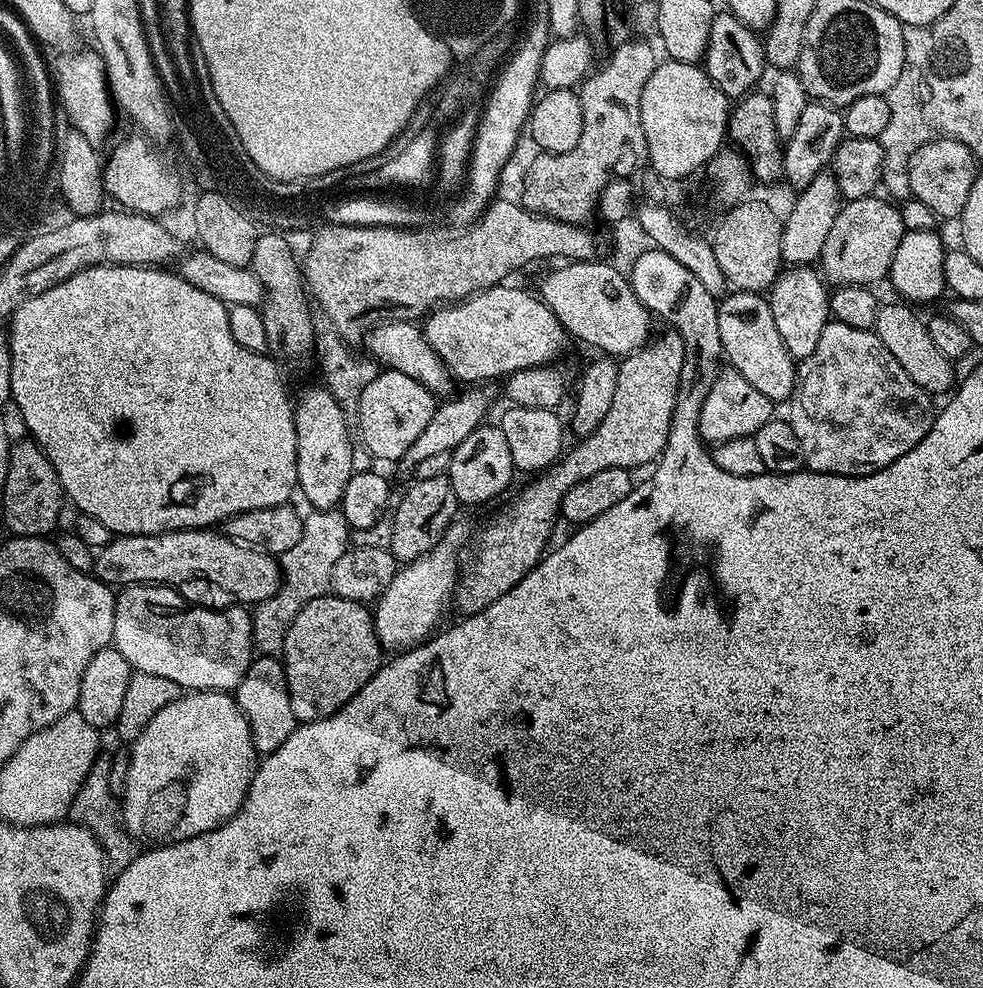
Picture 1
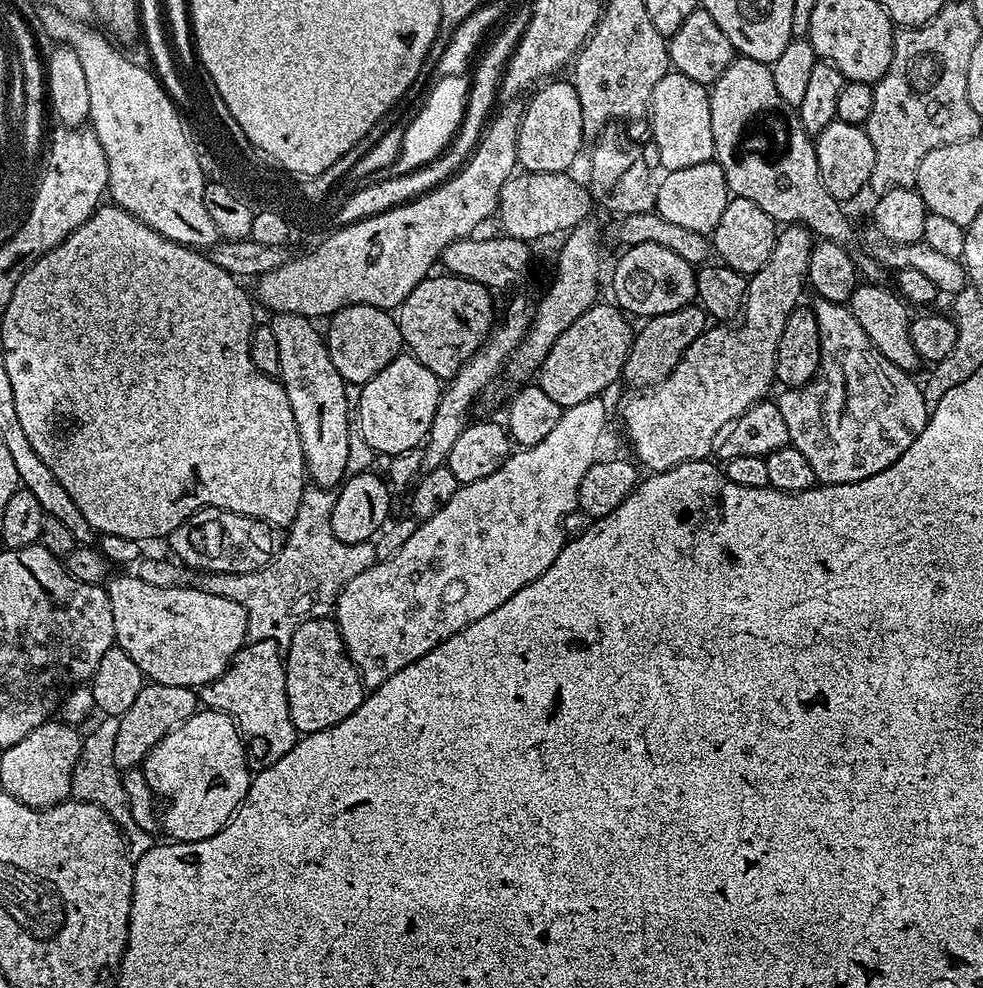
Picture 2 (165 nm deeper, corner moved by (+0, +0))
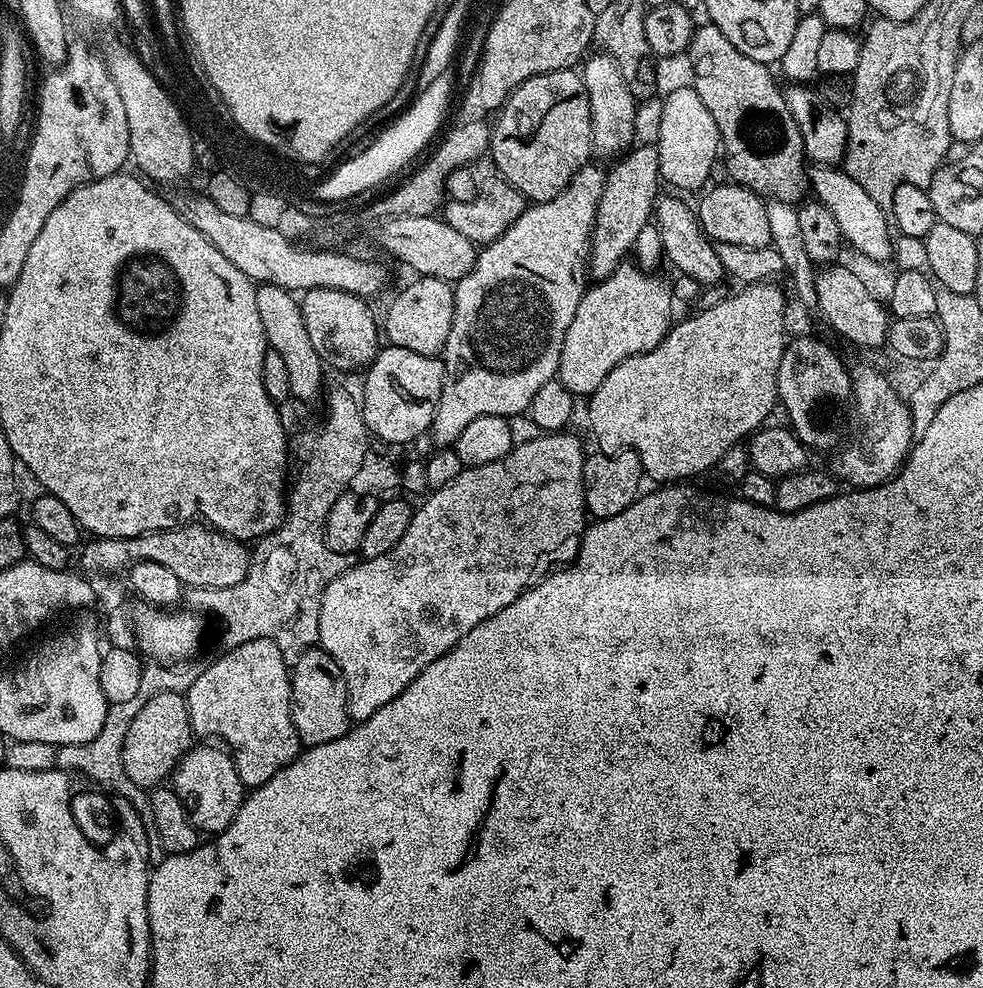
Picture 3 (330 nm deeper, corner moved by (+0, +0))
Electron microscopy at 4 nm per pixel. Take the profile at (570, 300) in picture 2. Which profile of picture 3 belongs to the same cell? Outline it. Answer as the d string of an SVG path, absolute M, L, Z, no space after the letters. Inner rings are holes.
M635 145L629 149L605 175L602 196L595 215L595 230L592 232L593 247L589 257L591 277L604 280L617 266L625 261L625 254L632 252L638 234L651 221L661 185L660 167L655 145Z

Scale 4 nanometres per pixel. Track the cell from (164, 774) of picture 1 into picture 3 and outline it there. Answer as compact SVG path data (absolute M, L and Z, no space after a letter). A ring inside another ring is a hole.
M212 747L216 748L189 748L170 777L171 787L183 802L193 826L204 834L227 830L232 819L238 814L240 803L246 798L244 783L234 770L231 755L223 747Z

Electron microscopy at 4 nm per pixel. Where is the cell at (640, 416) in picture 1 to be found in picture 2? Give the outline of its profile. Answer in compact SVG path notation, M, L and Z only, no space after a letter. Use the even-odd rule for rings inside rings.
M693 302L670 314L649 316L641 324L644 325L633 335L630 354L624 363L622 380L623 383L632 384L628 386L655 386L670 375L674 366L678 366L682 354L686 354L690 342L694 342L694 338L709 327L710 317L699 303Z

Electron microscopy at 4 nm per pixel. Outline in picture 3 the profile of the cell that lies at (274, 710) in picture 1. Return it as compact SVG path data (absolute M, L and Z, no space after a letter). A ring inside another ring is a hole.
M254 638L219 654L186 691L190 722L197 737L213 736L227 749L238 778L251 790L270 782L302 751L292 721L290 665L270 638Z

